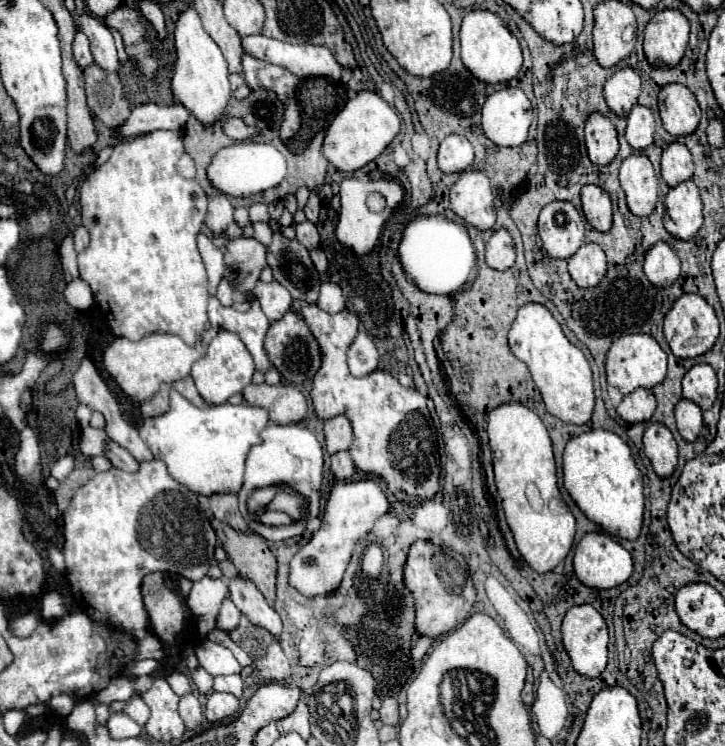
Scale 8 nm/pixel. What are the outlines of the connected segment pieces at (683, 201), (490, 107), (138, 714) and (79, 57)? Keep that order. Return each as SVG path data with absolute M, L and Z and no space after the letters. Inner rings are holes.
M684 181L670 187L668 195L664 197L664 205L666 229L678 239L692 239L702 227L702 199L694 181Z
M504 87L482 105L482 129L498 147L516 147L528 139L532 103L520 87Z
M134 697L130 701L114 701L114 703L110 703L110 713L114 713L114 711L128 713L140 727L144 727L146 721L150 719L150 709L140 697Z
M76 33L76 39L74 39L74 59L76 59L76 63L82 69L88 67L88 65L94 65L90 43L88 43L88 39L86 39L84 33Z

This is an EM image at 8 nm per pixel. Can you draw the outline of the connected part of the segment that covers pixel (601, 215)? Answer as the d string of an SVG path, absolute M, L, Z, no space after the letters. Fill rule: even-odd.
M598 185L582 187L582 211L588 223L598 231L608 231L612 225L612 205L608 193Z

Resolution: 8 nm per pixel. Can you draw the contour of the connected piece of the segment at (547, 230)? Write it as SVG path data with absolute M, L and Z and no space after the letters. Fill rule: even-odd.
M552 201L540 211L538 233L552 257L572 257L584 243L584 231L584 219L570 201Z

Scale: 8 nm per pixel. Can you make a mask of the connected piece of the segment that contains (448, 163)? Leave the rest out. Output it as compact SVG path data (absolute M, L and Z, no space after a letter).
M448 135L438 149L438 167L444 173L460 173L474 161L474 147L462 135Z

